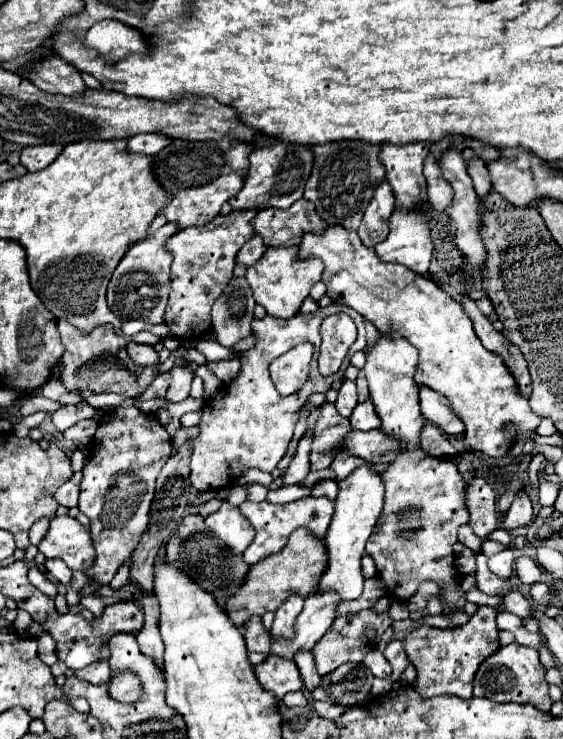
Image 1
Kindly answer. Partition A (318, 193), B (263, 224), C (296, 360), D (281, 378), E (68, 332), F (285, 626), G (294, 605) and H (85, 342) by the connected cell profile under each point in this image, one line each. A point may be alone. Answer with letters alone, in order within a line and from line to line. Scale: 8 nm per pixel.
A
B
C D
E H
F G

